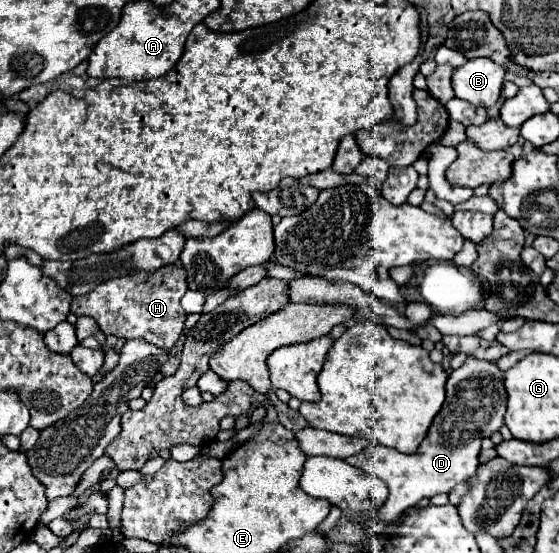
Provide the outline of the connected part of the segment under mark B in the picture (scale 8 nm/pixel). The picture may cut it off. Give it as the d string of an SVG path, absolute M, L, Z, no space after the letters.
M488 58L468 60L452 74L454 96L470 102L472 106L490 108L500 96L504 74L506 70Z

